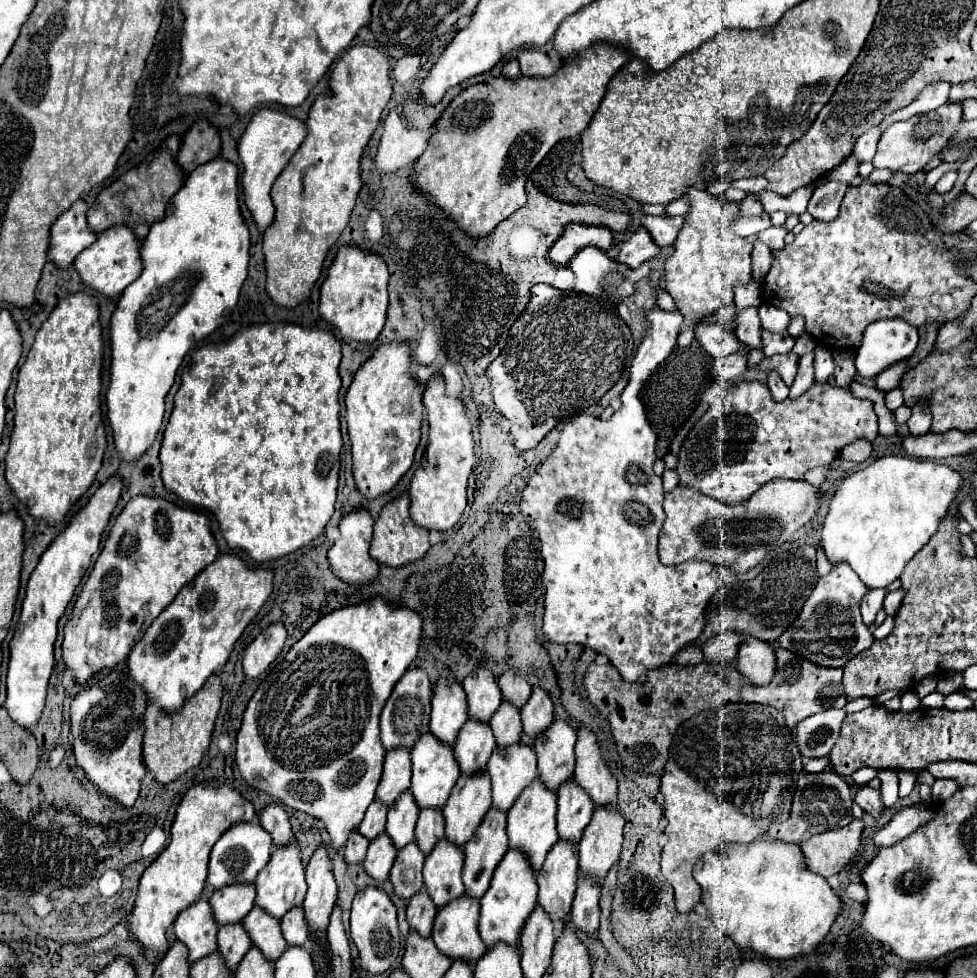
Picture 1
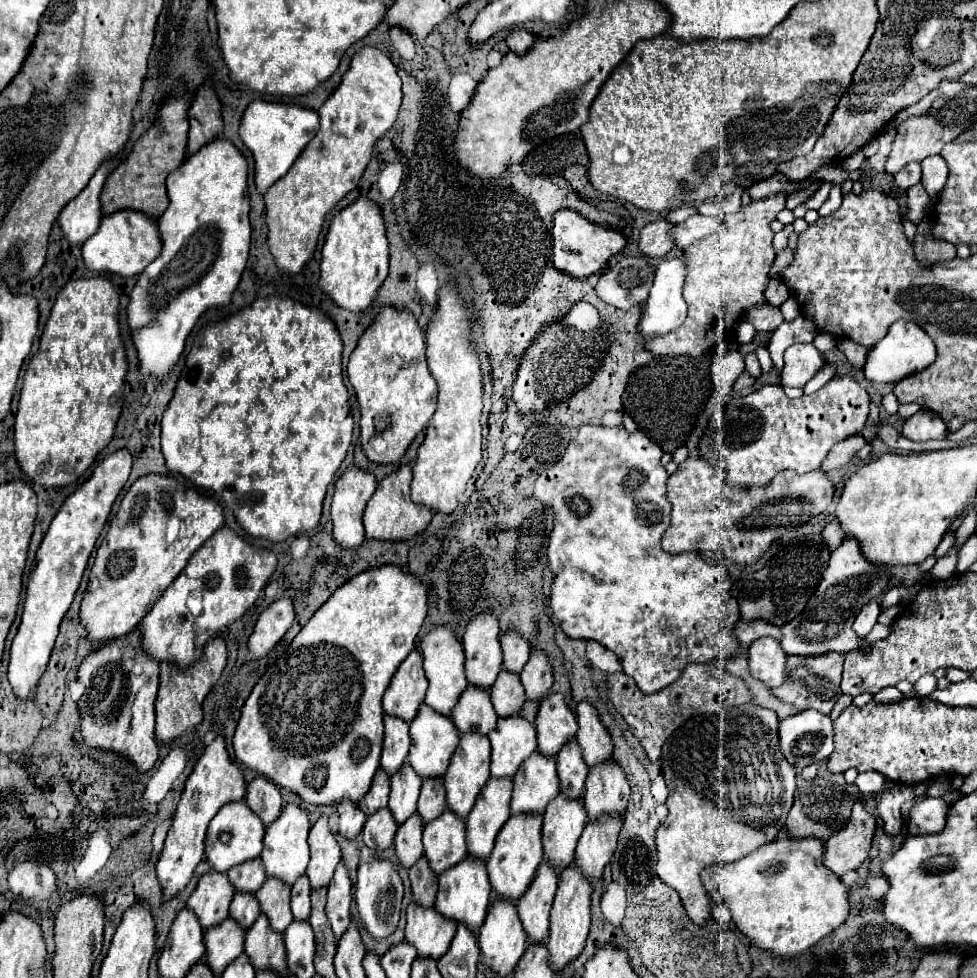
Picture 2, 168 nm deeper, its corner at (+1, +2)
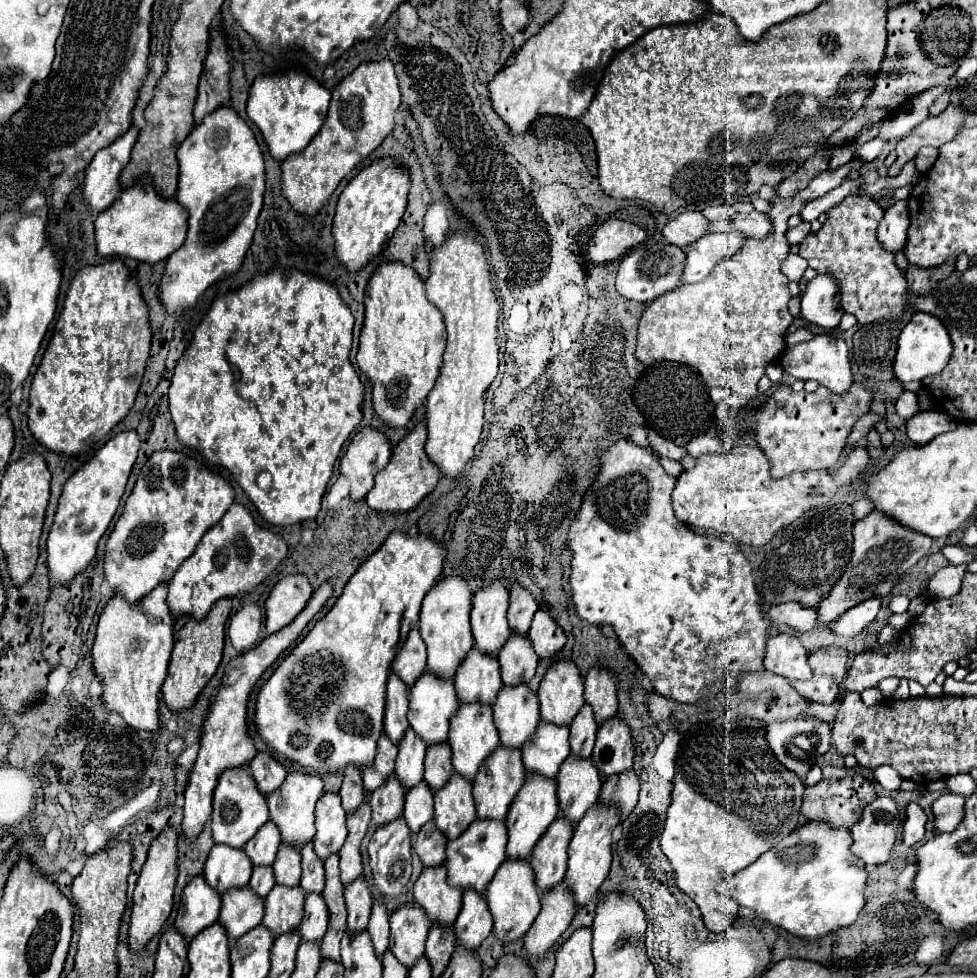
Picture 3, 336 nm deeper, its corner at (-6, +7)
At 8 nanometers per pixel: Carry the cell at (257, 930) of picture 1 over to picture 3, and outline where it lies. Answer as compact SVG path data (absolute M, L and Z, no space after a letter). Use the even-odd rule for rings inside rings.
M282 845L272 869L278 885L296 887L300 883L300 853L288 845Z

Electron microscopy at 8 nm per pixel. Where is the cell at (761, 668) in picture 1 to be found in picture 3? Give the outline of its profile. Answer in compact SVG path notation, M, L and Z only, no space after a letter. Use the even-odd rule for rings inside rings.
M774 633L766 641L764 669L786 679L810 679L812 669L808 665L808 651L800 639L788 633Z

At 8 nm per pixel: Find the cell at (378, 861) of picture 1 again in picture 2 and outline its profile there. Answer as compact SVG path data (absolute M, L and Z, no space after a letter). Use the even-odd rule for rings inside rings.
M381 808L367 816L361 836L365 846L373 848L375 852L381 852L383 848L389 848L393 844L395 830L397 830L397 822L393 814L389 812L389 808Z

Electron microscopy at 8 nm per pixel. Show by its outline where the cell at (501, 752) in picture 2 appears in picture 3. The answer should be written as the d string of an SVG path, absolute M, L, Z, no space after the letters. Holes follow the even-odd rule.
M528 685L502 687L492 711L500 743L506 749L520 749L536 733L540 723L538 697Z

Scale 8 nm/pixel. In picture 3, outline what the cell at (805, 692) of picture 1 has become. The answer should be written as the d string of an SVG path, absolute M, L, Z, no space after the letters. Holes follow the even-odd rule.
M816 649L814 653L810 653L808 663L814 673L812 679L792 681L794 689L810 701L818 701L824 705L834 703L840 693L840 683L846 677L846 649Z

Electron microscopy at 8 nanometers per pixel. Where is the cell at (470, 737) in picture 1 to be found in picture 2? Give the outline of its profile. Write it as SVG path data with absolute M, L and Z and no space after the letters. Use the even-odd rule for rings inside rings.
M471 684L469 688L465 688L455 708L451 710L451 720L455 722L459 732L477 730L481 734L489 734L489 730L493 730L497 722L497 712L489 696L491 694L485 688L471 686Z

